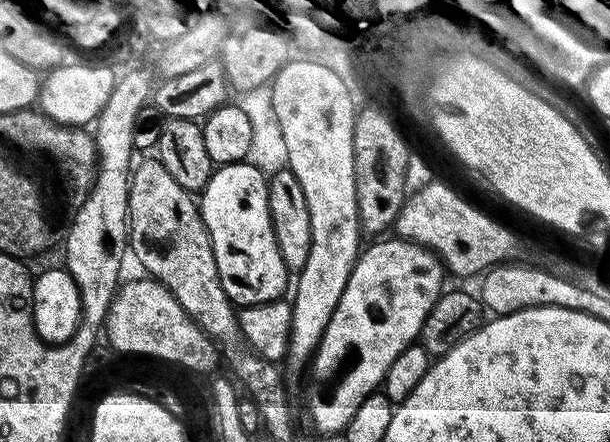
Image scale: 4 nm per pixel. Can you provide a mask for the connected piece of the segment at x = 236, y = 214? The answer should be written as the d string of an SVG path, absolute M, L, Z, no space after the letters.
M247 161L217 166L199 196L198 204L202 221L209 231L210 241L213 245L217 275L221 278L222 287L232 303L243 308L258 306L262 303L275 303L276 300L279 300L284 295L284 286L287 283L289 286L290 272L282 261L282 253L278 249L278 241L272 228L266 175Z

